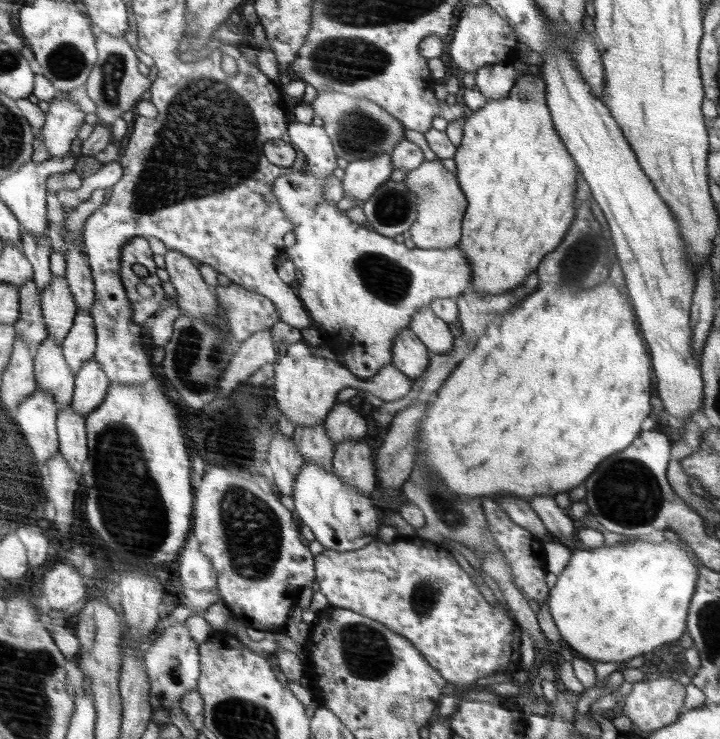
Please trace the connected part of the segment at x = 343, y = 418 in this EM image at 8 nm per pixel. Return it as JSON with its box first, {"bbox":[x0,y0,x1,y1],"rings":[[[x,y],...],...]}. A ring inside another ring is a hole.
{"bbox":[323,401,366,444],"rings":[[[340,401],[334,409],[330,410],[329,416],[323,423],[332,443],[338,444],[342,441],[361,439],[366,434],[366,422],[362,413],[352,409],[348,401]]]}

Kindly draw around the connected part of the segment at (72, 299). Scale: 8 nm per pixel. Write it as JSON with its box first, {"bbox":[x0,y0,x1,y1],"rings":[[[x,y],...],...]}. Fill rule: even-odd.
{"bbox":[43,276,78,344],"rings":[[[54,276],[51,286],[44,291],[43,309],[50,337],[54,335],[63,344],[78,318],[76,295],[67,276]]]}

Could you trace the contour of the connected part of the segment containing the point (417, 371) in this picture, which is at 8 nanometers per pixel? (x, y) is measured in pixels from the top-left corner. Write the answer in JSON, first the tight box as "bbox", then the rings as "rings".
{"bbox":[391,327,430,382],"rings":[[[409,327],[402,329],[402,333],[394,337],[391,365],[404,373],[412,382],[424,373],[430,356],[427,347]]]}

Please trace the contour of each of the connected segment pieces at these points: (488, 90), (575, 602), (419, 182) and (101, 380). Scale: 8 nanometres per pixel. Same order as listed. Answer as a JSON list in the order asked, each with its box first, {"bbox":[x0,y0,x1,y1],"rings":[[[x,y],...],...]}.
[{"bbox":[475,61,516,99],"rings":[[[512,61],[482,65],[475,74],[476,86],[482,95],[504,99],[516,81],[516,68]]]},{"bbox":[549,537,698,662],"rings":[[[637,537],[632,541],[616,543],[616,545],[602,545],[600,547],[591,547],[589,550],[576,549],[570,555],[570,561],[566,568],[557,576],[555,586],[549,590],[549,607],[550,614],[558,631],[560,631],[563,644],[570,648],[570,654],[582,656],[592,662],[624,662],[634,658],[634,656],[644,655],[644,652],[652,652],[656,646],[670,642],[670,640],[678,640],[682,636],[682,632],[686,630],[686,616],[688,616],[688,604],[692,600],[692,594],[696,590],[696,582],[698,582],[698,567],[696,567],[696,554],[690,551],[686,542],[678,538],[678,541],[670,541],[665,539],[662,542],[648,541],[646,537]]]},{"bbox":[404,159,467,249],"rings":[[[440,159],[425,160],[418,168],[407,172],[404,183],[420,200],[417,220],[409,229],[412,242],[423,249],[455,247],[461,240],[461,225],[467,208],[466,195],[462,193],[456,175],[448,171]]]},{"bbox":[72,357,113,416],"rings":[[[96,357],[84,364],[84,369],[77,374],[76,382],[72,406],[86,416],[90,416],[104,403],[113,383]]]}]

